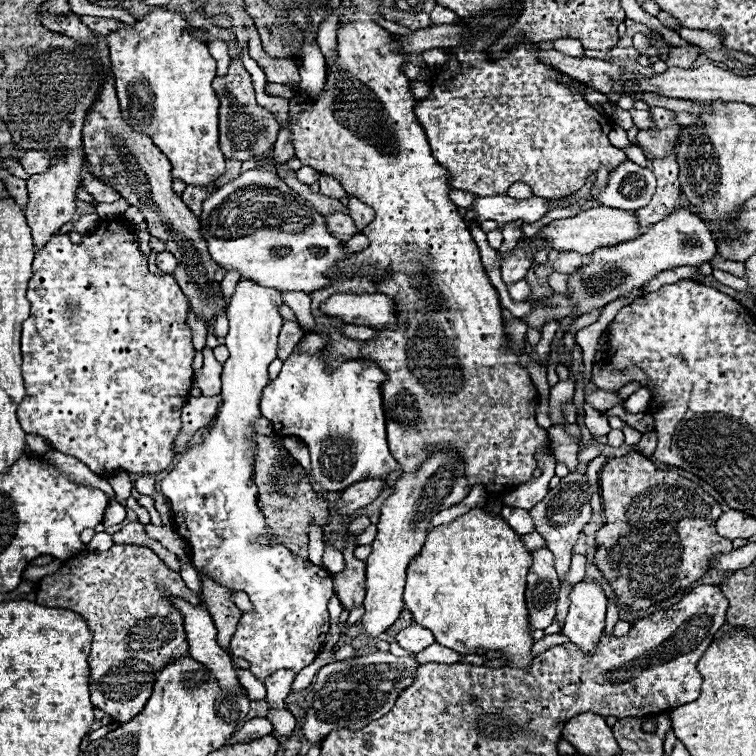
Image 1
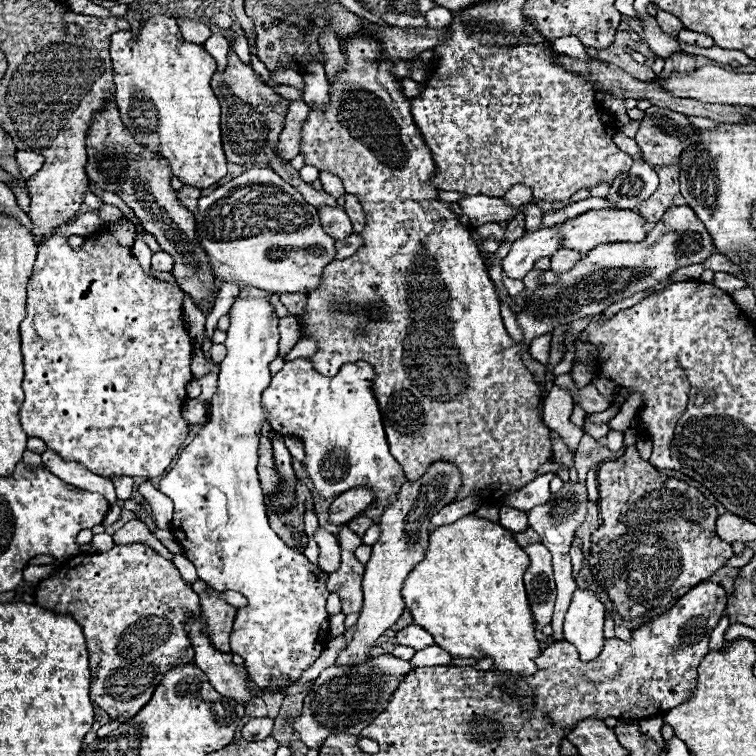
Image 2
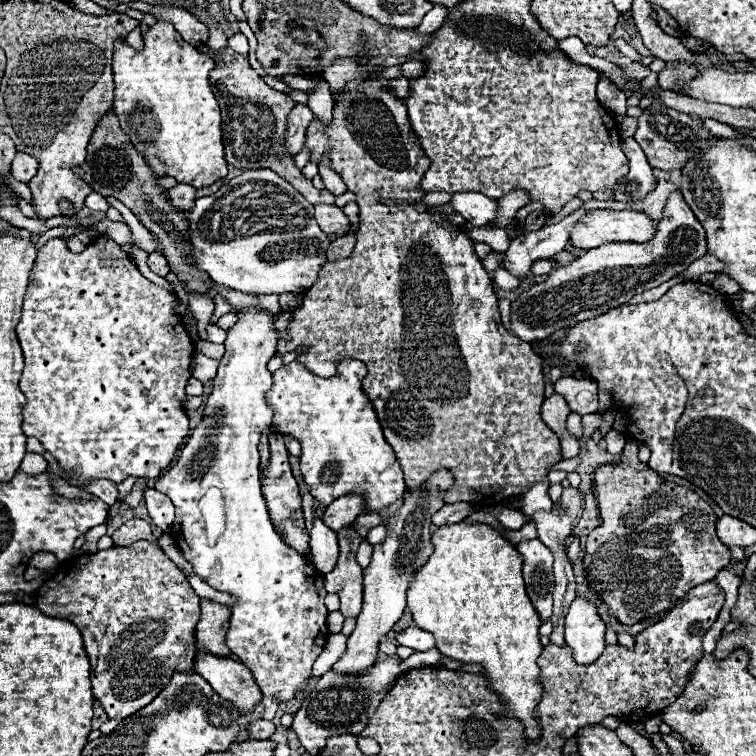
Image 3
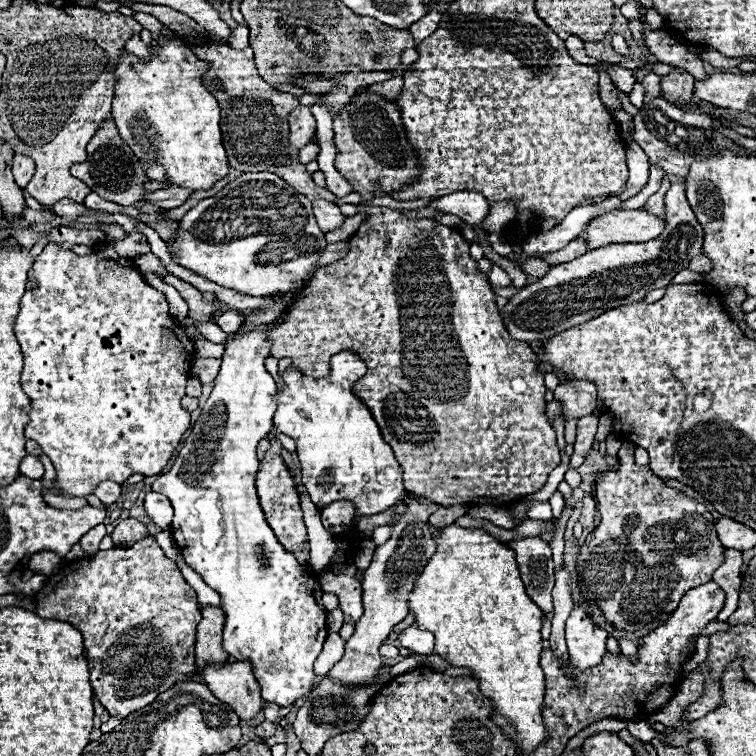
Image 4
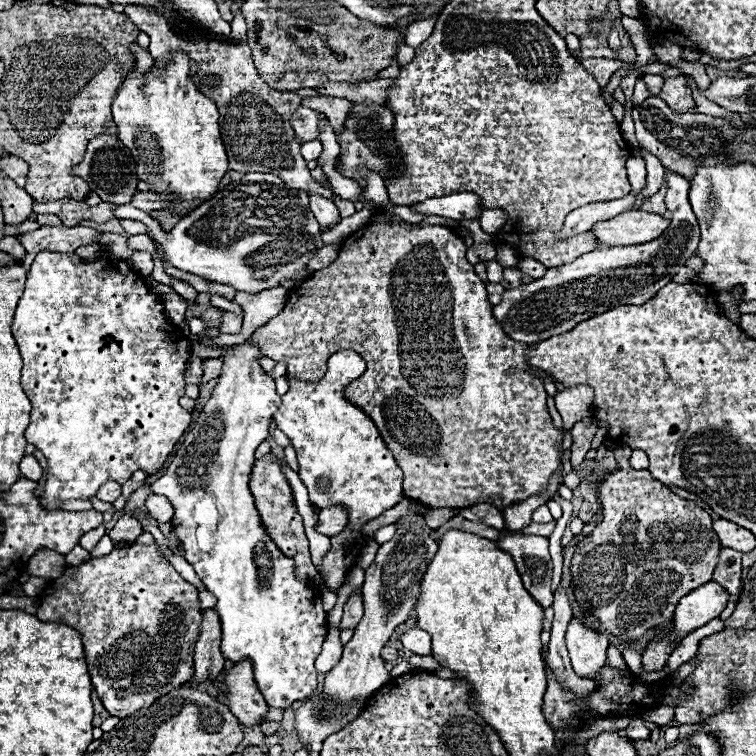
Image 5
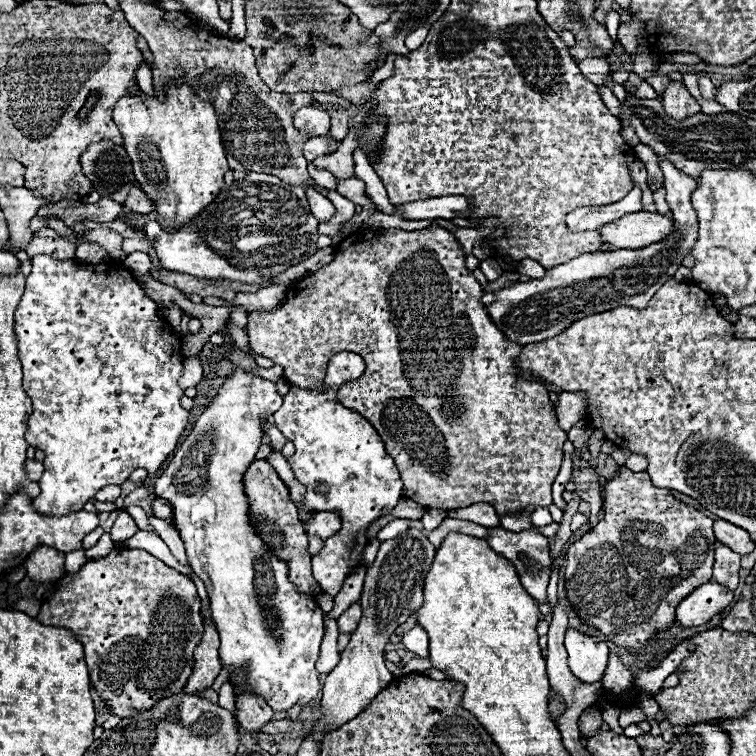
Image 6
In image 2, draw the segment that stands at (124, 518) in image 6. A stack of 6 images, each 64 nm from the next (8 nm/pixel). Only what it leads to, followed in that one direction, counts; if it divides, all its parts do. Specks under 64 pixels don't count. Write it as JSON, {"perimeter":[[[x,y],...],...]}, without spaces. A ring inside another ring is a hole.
{"perimeter":[[[132,520],[132,522],[128,522],[126,526],[122,526],[114,536],[114,542],[116,544],[148,544],[150,548],[154,548],[160,556],[164,556],[166,560],[172,560],[174,558],[174,554],[172,552],[168,552],[164,546],[162,546],[162,542],[160,540],[156,540],[152,534],[150,534],[150,530],[148,530],[148,526],[142,522],[142,520]]]}

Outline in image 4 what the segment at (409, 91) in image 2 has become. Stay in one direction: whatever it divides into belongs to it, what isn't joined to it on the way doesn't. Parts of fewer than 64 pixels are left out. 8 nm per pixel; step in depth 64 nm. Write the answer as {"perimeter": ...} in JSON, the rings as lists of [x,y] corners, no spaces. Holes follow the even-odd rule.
{"perimeter":[[[394,76],[394,78],[386,80],[386,82],[370,84],[370,86],[368,86],[368,90],[370,90],[370,92],[380,94],[380,96],[384,96],[384,98],[388,98],[388,100],[398,98],[398,96],[400,96],[400,92],[402,92],[402,88],[404,88],[404,78],[402,78],[402,76]]]}

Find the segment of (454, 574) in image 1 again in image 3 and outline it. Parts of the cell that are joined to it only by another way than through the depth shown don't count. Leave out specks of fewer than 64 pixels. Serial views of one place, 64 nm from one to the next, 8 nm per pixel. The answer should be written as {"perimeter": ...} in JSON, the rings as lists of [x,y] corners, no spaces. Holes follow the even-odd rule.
{"perimeter":[[[458,522],[450,526],[440,526],[432,534],[434,552],[428,562],[412,576],[408,596],[408,610],[414,616],[414,624],[426,632],[432,632],[436,638],[436,648],[454,660],[462,662],[478,662],[484,664],[484,676],[490,680],[490,690],[496,690],[500,698],[506,702],[506,716],[516,716],[526,724],[526,736],[530,740],[538,738],[538,722],[534,710],[540,702],[542,688],[538,684],[540,668],[536,658],[542,652],[542,644],[538,638],[540,618],[530,604],[522,580],[522,564],[524,558],[518,554],[516,546],[510,544],[498,530],[488,524],[468,524]]]}

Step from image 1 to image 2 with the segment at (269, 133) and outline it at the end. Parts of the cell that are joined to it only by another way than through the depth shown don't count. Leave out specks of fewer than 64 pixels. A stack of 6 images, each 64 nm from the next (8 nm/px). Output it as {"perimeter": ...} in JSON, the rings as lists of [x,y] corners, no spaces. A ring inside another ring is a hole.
{"perimeter":[[[230,50],[228,54],[228,68],[224,72],[216,72],[212,76],[212,90],[216,92],[220,106],[222,106],[222,144],[224,144],[224,154],[228,162],[234,164],[258,164],[258,162],[268,162],[274,172],[286,180],[290,186],[298,188],[298,192],[302,192],[302,196],[306,198],[308,204],[312,204],[314,208],[326,208],[326,206],[338,206],[336,198],[326,194],[326,192],[318,192],[312,188],[312,184],[306,184],[300,180],[298,170],[294,170],[288,162],[280,160],[276,156],[276,146],[278,146],[278,136],[284,128],[284,116],[288,110],[288,100],[284,100],[282,96],[278,96],[270,86],[258,82],[258,78],[254,76],[252,68],[242,64],[240,58]]]}

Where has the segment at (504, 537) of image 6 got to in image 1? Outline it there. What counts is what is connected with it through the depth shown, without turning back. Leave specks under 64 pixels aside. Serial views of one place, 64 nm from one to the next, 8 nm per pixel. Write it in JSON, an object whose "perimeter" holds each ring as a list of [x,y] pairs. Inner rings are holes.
{"perimeter":[[[548,548],[532,550],[534,564],[528,572],[526,610],[530,618],[530,630],[546,628],[556,616],[556,600],[560,580],[554,570],[554,556]]]}

